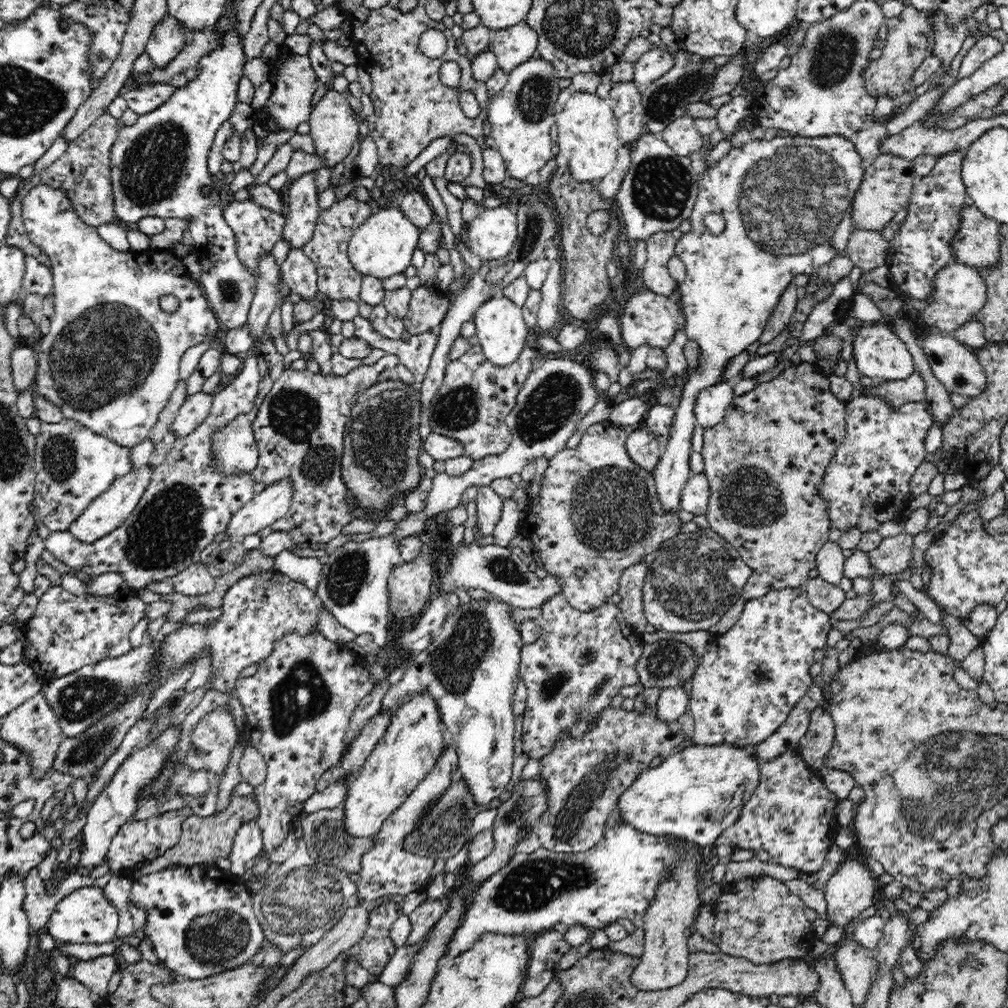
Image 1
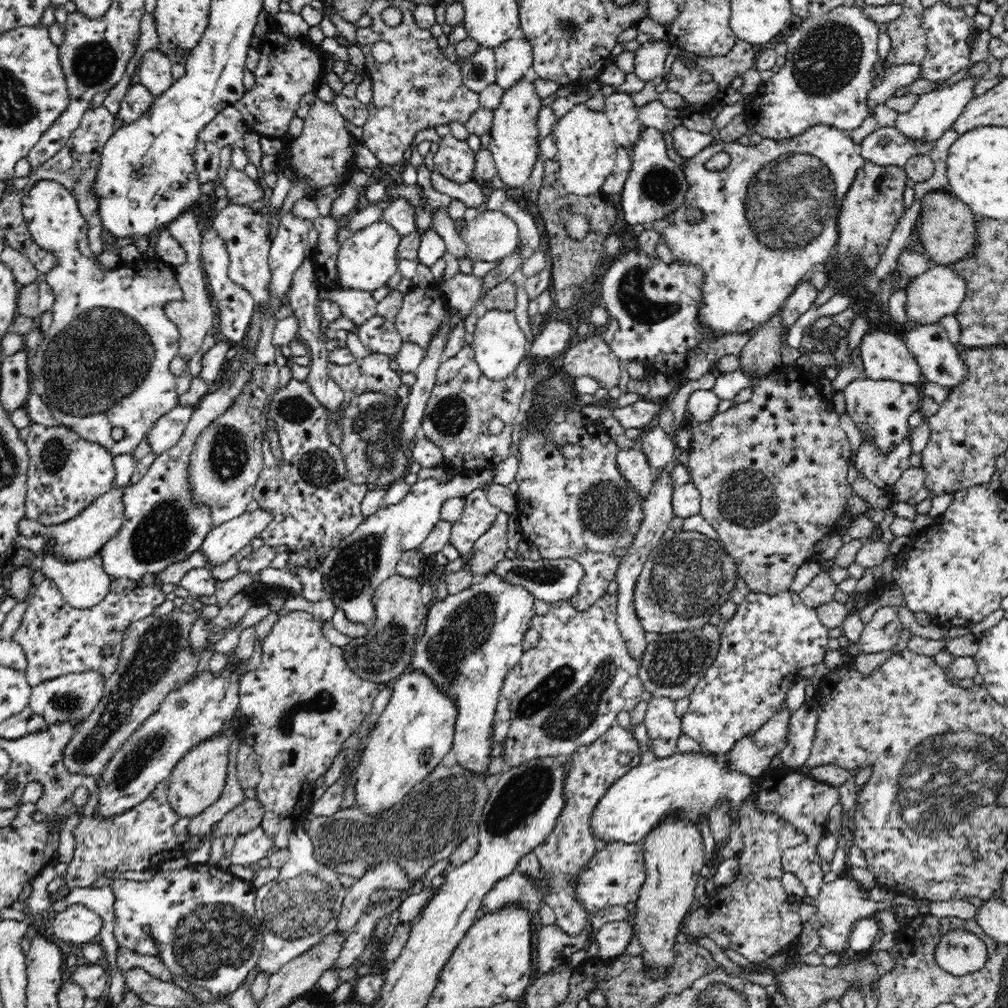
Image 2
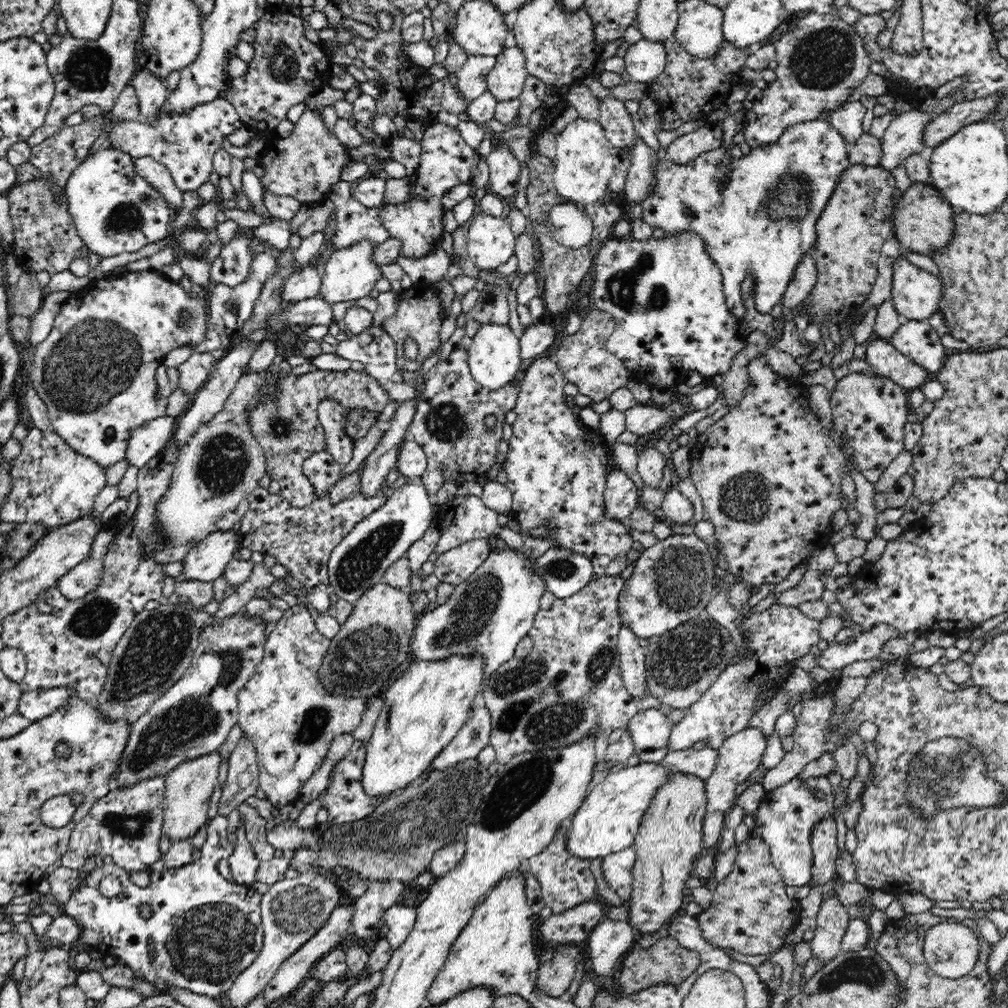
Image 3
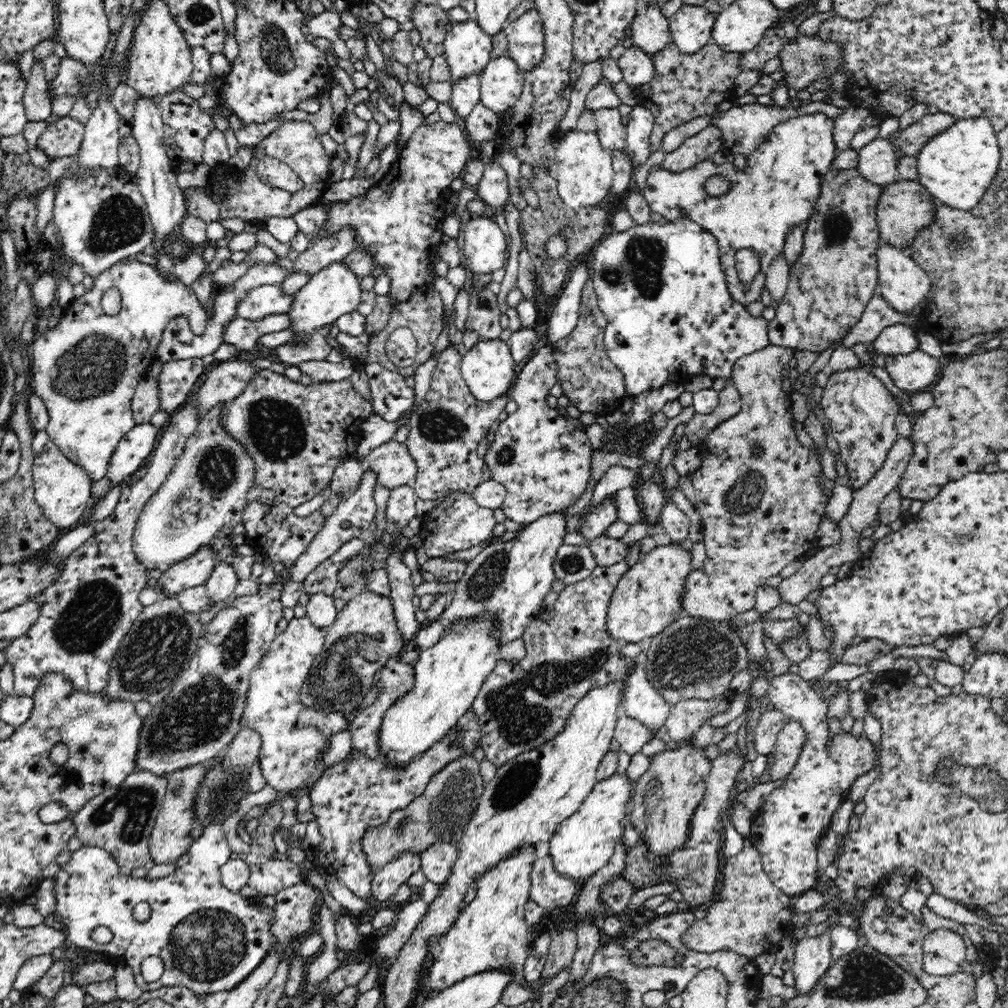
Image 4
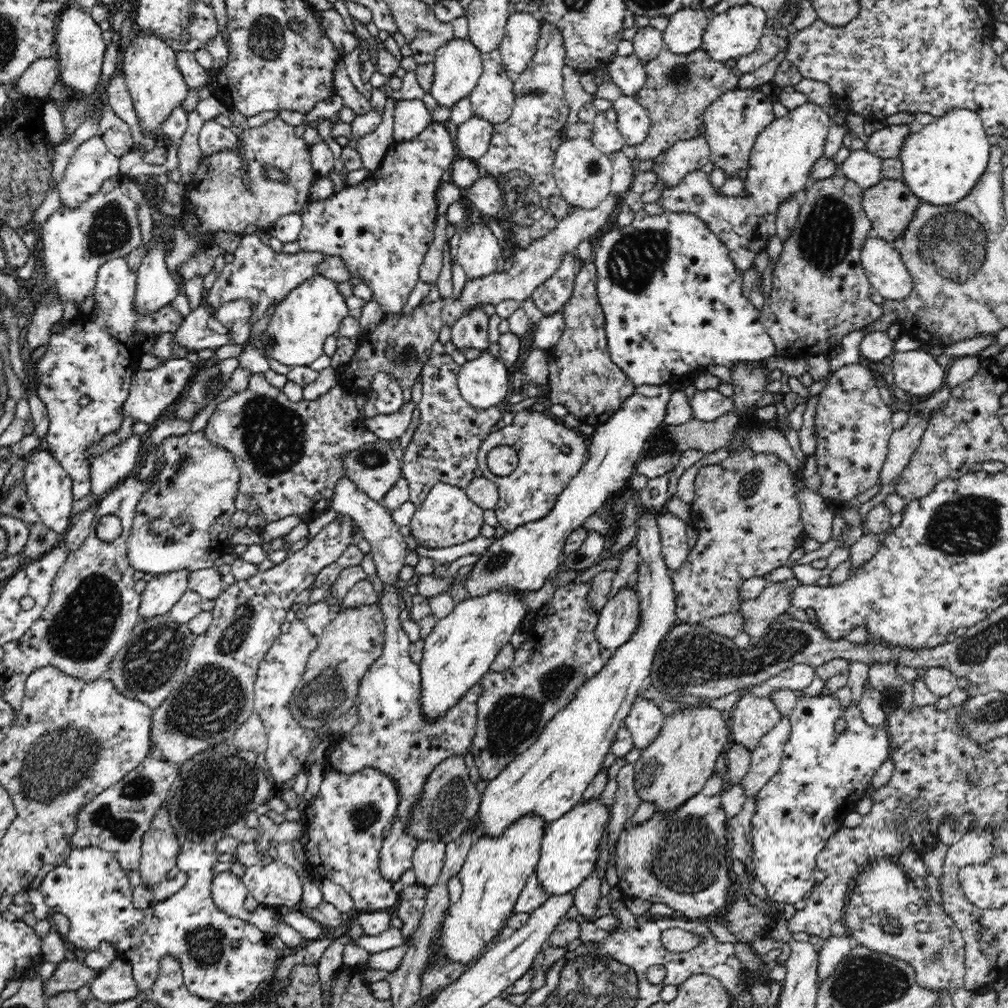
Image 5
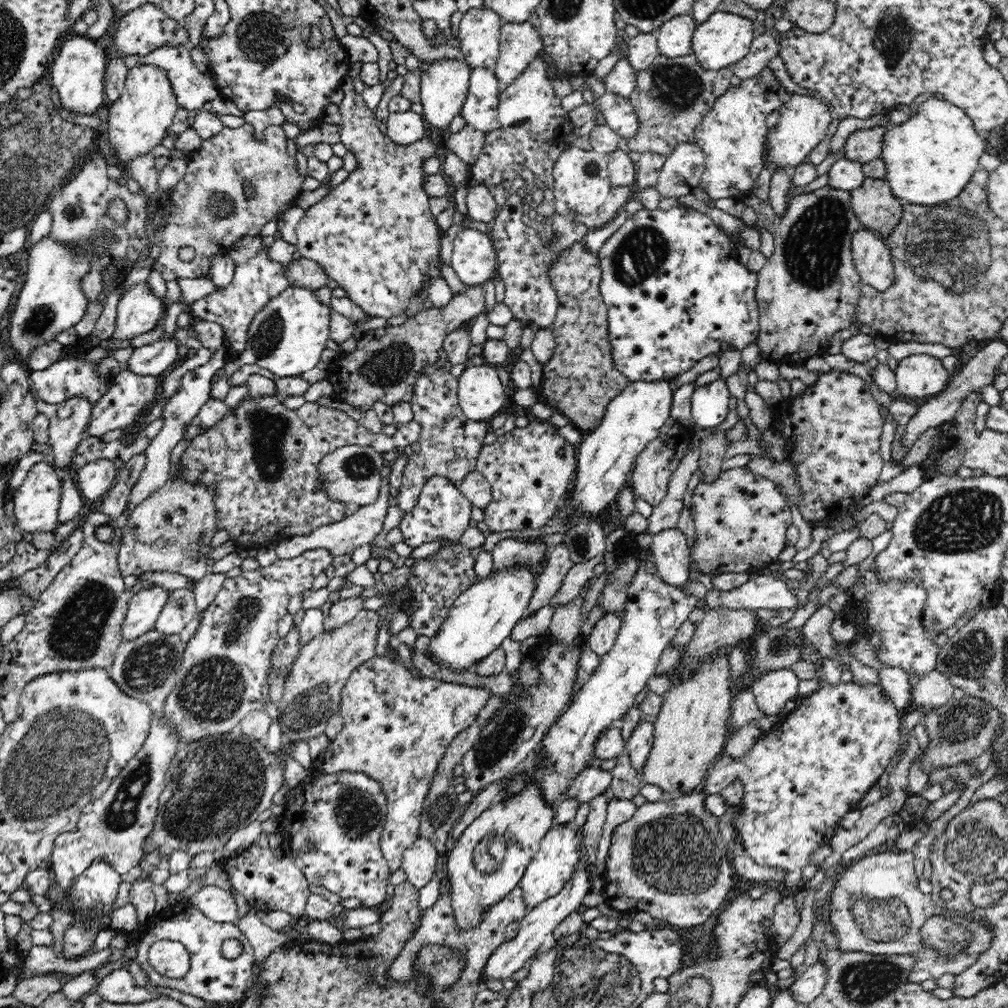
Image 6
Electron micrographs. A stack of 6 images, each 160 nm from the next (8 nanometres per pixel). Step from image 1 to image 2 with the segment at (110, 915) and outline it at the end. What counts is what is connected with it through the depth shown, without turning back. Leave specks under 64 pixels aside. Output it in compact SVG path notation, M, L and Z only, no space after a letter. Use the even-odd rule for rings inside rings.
M77 903L58 913L50 923L49 935L81 947L100 934L104 919L86 905Z

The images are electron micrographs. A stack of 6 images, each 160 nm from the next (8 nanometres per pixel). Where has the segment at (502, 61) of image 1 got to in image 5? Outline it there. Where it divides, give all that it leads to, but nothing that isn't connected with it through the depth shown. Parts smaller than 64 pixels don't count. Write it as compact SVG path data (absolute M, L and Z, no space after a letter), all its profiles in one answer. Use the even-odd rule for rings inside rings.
M483 59L483 71L470 92L473 114L492 124L508 120L515 103L512 75L496 60Z

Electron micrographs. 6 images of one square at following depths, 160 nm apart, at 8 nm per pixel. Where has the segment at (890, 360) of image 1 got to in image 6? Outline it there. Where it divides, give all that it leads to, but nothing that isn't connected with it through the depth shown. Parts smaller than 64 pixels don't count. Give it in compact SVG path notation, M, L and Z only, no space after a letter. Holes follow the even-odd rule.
M914 354L899 361L894 370L897 393L906 397L934 397L946 389L948 373L941 360L928 354Z

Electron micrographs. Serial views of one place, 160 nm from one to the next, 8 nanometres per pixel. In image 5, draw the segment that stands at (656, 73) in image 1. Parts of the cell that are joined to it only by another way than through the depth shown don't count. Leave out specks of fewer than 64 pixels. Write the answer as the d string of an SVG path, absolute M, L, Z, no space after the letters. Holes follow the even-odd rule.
M634 53L616 55L608 64L611 81L620 87L626 96L634 96L644 86L647 79L645 62Z

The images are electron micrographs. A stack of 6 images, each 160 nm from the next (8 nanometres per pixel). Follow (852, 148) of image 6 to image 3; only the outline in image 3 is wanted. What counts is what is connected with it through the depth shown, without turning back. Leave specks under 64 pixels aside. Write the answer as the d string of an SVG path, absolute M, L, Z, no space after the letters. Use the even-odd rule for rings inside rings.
M1005 92L990 94L984 98L964 100L936 115L925 128L923 139L927 146L937 147L961 128L976 121L993 122L999 102L1006 96Z

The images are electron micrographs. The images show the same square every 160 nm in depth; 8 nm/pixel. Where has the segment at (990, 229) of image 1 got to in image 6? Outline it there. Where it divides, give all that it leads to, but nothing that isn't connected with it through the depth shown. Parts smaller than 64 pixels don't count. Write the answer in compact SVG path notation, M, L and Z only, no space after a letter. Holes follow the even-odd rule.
M866 177L864 182L860 185L860 188L851 190L850 194L851 205L858 220L860 220L866 229L877 233L886 240L894 232L896 225L900 222L904 206L902 200L892 194L888 181L885 178Z

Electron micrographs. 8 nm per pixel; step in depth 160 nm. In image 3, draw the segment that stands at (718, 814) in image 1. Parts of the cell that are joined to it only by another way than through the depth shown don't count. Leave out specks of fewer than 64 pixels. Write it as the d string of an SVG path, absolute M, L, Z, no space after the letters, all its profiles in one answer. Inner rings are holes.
M640 762L635 766L623 765L592 785L581 807L570 818L568 851L576 857L605 858L634 845L642 816L648 810L656 791L677 772L659 762Z

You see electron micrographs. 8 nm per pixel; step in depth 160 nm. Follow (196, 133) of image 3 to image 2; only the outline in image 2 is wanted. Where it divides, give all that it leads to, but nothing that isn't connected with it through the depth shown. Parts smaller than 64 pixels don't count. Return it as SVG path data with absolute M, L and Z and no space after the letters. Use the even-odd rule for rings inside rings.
M234 106L226 107L217 117L205 126L199 134L195 150L197 179L212 182L220 169L220 150L225 146L241 144L248 131L242 113Z

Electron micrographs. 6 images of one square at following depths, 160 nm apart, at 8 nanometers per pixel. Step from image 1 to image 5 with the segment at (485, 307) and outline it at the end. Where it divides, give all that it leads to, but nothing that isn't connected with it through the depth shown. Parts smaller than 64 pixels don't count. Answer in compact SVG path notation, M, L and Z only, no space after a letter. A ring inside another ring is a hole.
M488 350L459 368L458 387L462 397L472 407L488 409L496 407L508 396L511 371L502 360L496 359Z

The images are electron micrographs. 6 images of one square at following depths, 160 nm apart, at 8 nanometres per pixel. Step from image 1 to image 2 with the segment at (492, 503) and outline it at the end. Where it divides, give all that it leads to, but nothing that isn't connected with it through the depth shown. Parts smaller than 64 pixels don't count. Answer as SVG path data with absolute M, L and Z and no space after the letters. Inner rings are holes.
M476 489L466 497L464 513L461 518L452 523L450 542L458 552L467 555L478 540L496 520L499 509L488 501L488 494L482 489Z

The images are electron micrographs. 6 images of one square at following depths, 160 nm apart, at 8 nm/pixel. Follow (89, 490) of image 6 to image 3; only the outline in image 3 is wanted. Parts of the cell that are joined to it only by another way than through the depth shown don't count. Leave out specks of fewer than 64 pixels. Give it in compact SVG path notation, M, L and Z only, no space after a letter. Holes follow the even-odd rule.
M167 414L142 424L130 436L126 458L131 466L143 467L148 464L164 447L167 447L176 434L179 417L172 418Z

